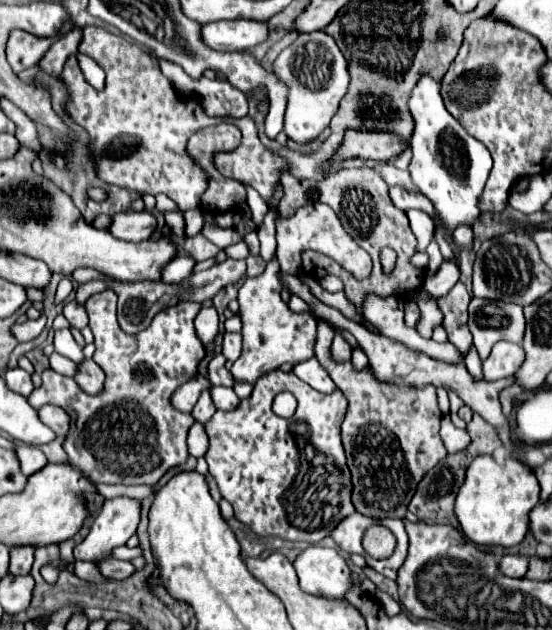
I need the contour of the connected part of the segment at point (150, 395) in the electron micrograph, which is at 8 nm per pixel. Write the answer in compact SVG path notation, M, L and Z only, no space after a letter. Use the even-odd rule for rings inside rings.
M110 289L92 295L86 301L86 311L90 317L90 329L94 333L94 361L100 363L102 371L106 373L106 385L100 395L88 395L83 392L73 377L67 377L56 373L54 369L44 369L42 373L42 387L34 389L28 397L30 405L34 409L40 409L42 405L58 405L62 407L70 417L70 429L64 441L64 451L68 453L68 463L78 467L84 475L88 475L94 483L106 483L106 485L142 485L142 483L158 483L162 475L182 465L188 459L188 445L186 435L188 429L194 425L192 413L176 411L170 405L172 393L196 377L198 363L204 359L206 349L202 341L198 339L194 331L194 317L202 309L200 303L194 301L180 301L174 307L162 309L150 323L148 329L144 329L138 335L126 335L118 321L116 321L116 293Z

